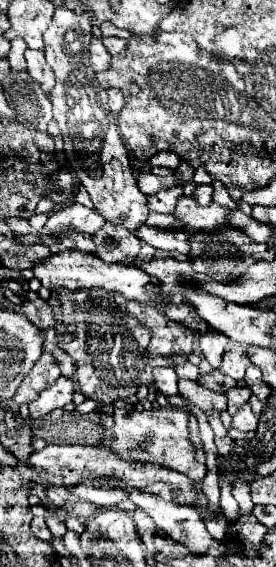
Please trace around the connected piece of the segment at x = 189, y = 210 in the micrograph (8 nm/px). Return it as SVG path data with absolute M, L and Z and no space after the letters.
M179 197L173 217L177 221L181 221L181 227L171 229L171 231L183 231L187 235L191 235L193 231L211 231L217 225L225 223L225 213L229 213L231 209L217 205L215 201L207 207L199 205L193 197Z

